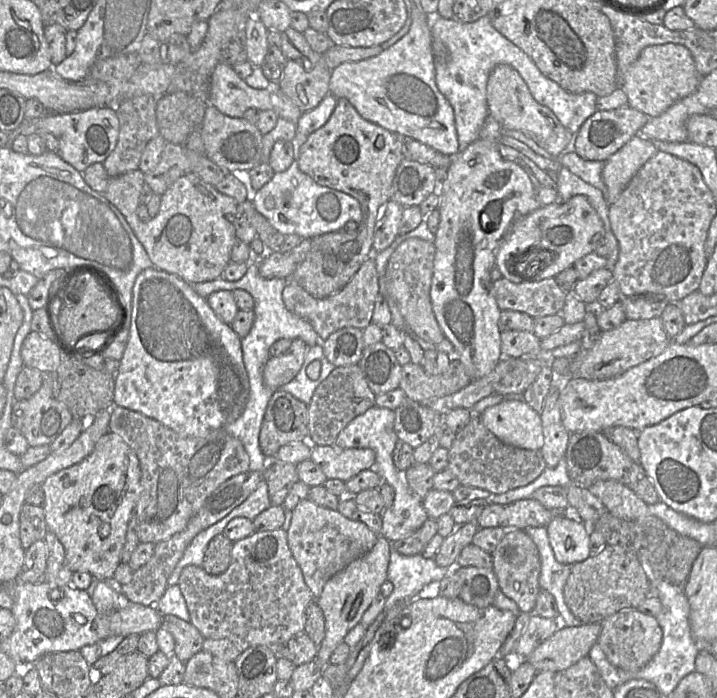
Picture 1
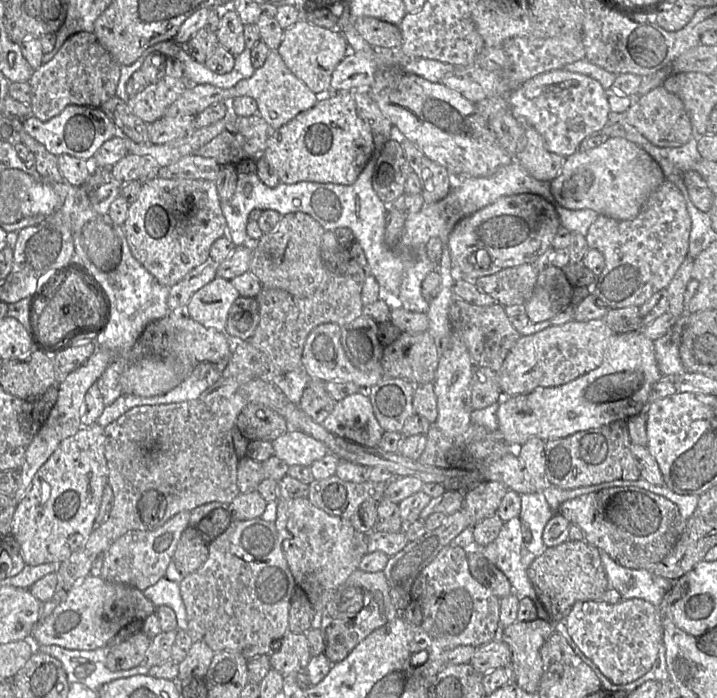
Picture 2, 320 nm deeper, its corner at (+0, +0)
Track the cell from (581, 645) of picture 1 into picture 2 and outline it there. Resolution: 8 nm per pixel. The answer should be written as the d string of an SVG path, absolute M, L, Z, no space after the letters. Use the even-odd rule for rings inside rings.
M490 641L475 647L469 662L472 667L482 674L501 667L510 667L511 649L504 641Z

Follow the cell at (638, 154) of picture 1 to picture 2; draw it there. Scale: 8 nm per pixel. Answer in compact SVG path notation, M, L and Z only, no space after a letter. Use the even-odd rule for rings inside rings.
M609 137L601 145L576 151L564 159L558 175L550 181L550 191L559 205L567 209L592 209L599 215L616 220L628 220L637 216L642 206L663 182L665 178L658 163L641 147L626 137Z

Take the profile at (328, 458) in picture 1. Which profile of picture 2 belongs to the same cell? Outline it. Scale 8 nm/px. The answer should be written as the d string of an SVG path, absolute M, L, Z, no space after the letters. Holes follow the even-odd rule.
M297 429L288 432L272 441L274 456L291 465L310 466L313 462L329 453L321 442Z

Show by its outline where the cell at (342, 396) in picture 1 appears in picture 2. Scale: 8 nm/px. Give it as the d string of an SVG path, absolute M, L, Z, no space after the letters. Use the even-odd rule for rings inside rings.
M311 378L303 391L299 405L300 409L318 424L323 423L337 402L326 390L325 382Z

